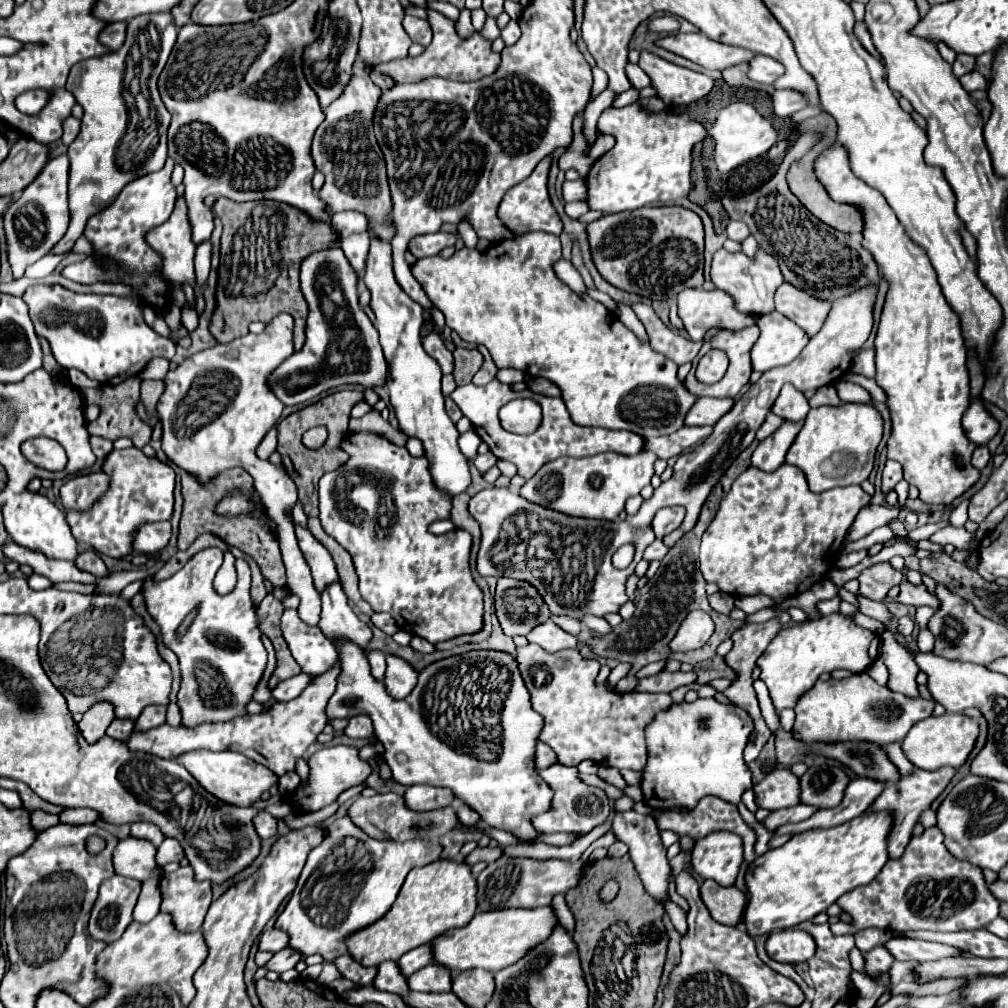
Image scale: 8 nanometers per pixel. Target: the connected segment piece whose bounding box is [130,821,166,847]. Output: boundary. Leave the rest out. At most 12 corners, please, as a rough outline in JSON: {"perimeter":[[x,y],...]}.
{"perimeter":[[148,821],[132,823],[130,835],[152,841],[156,847],[166,839],[160,827]]}

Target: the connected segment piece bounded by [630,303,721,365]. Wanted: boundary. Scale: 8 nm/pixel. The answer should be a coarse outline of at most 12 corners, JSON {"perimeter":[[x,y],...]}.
{"perimeter":[[632,303],[652,349],[676,365],[692,361],[721,331],[696,343],[666,327],[650,305]]}

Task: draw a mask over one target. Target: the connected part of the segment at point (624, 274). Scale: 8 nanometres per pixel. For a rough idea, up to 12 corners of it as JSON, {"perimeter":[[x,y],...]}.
{"perimeter":[[684,207],[588,225],[600,275],[652,301],[704,283],[704,225]]}

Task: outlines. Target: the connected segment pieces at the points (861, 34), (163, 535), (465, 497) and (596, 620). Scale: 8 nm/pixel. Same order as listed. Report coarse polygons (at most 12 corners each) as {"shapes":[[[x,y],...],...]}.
{"shapes":[[[856,23],[856,37],[868,53],[878,55],[864,23]],[[146,523],[136,553],[154,555],[172,537],[170,523]],[[468,493],[454,495],[452,521],[474,537],[474,559],[480,523],[470,515]],[[584,615],[582,621],[594,635],[604,635],[610,625],[604,617]]]}

